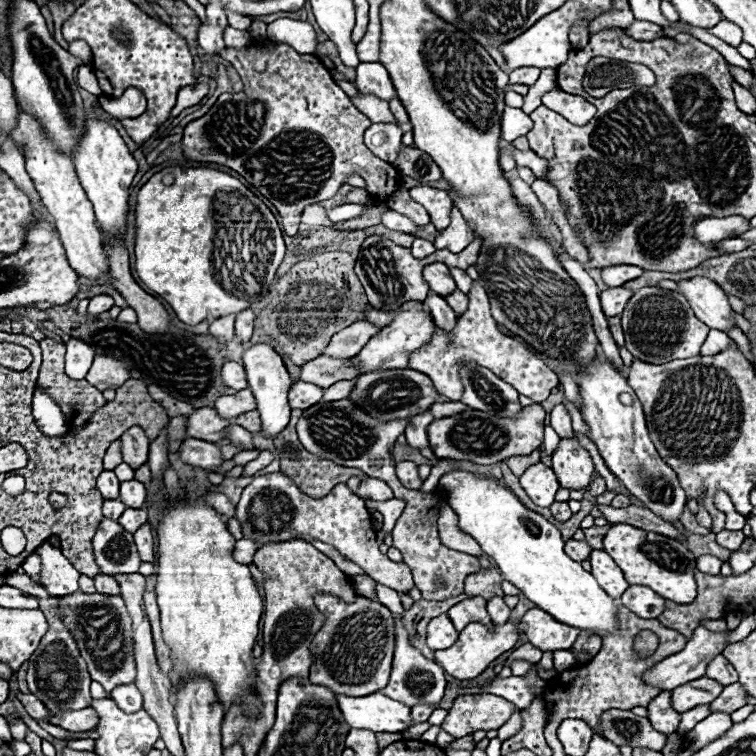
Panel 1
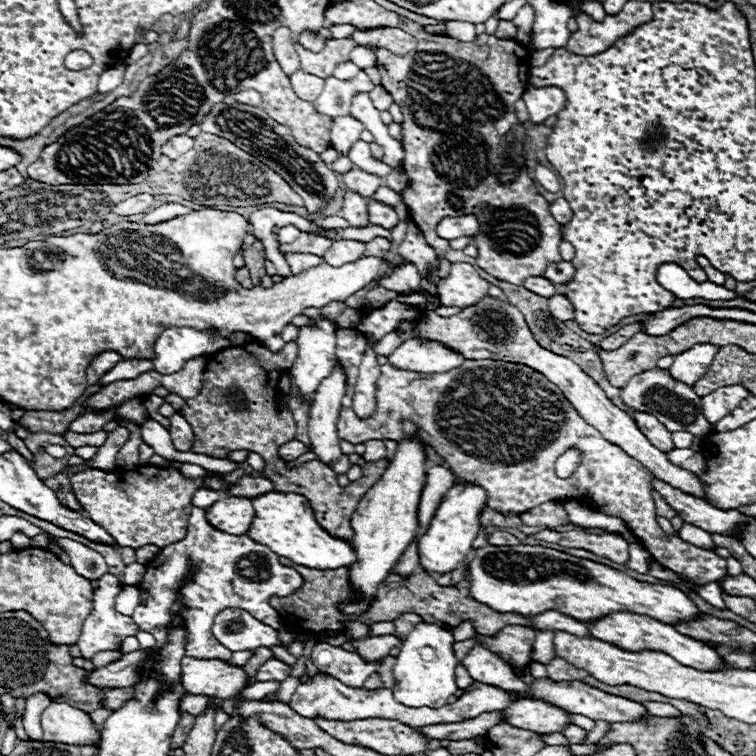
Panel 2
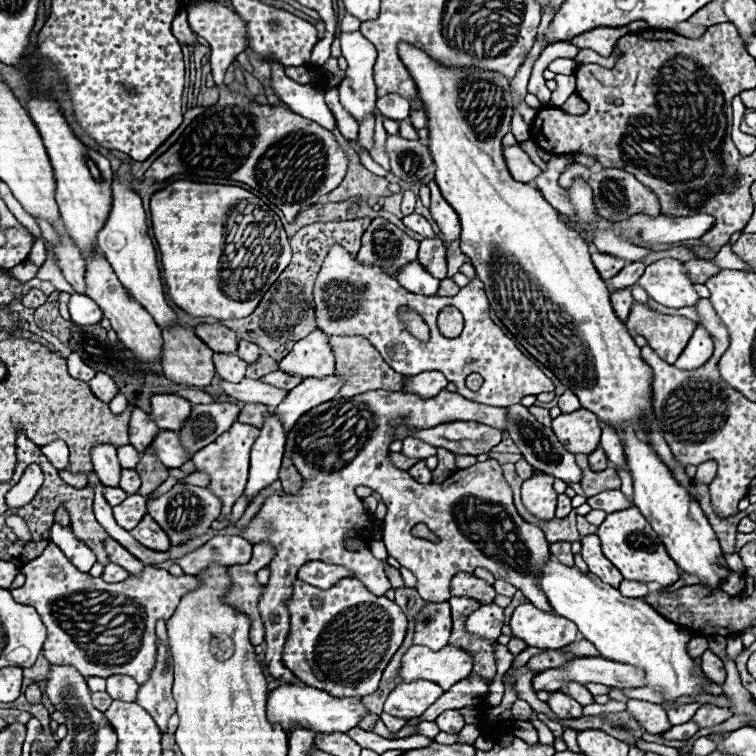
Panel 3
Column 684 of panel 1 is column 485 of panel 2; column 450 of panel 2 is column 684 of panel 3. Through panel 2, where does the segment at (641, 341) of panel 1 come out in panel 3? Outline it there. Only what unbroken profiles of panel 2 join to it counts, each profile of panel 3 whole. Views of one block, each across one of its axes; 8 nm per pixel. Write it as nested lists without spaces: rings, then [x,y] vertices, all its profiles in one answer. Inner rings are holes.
[[[634,302],[626,320],[626,330],[632,336],[644,336],[648,346],[668,364],[674,364],[696,328],[698,324],[690,318],[660,314],[648,304],[638,302]]]

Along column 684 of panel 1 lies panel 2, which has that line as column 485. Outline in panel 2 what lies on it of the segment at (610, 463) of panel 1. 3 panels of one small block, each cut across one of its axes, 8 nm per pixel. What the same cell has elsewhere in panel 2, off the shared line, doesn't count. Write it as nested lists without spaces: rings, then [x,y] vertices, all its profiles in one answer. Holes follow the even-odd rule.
[[[454,484],[444,496],[440,508],[434,514],[428,530],[418,538],[420,566],[426,574],[448,574],[464,562],[472,550],[472,542],[480,530],[480,510],[486,506],[486,494],[474,484]]]

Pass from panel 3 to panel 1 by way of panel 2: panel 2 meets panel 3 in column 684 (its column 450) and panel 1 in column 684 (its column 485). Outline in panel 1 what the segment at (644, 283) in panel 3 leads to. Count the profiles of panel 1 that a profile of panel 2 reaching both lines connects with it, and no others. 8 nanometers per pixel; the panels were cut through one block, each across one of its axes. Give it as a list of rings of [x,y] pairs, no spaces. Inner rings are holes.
[[[702,276],[690,280],[678,280],[676,284],[678,284],[678,292],[686,296],[694,314],[700,320],[704,320],[704,324],[722,332],[736,326],[732,318],[732,308],[718,284]]]

